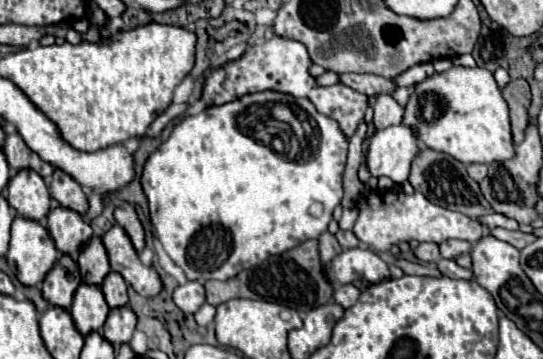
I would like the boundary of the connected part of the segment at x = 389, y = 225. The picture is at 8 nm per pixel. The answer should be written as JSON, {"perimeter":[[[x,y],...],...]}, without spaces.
{"perimeter":[[[366,192],[360,196],[358,204],[358,220],[352,228],[352,232],[358,236],[360,242],[368,244],[374,252],[382,254],[388,252],[392,244],[418,240],[418,242],[444,242],[448,238],[478,242],[478,238],[484,236],[482,224],[474,218],[468,218],[464,214],[440,208],[432,204],[424,194],[404,194],[398,192]]]}

